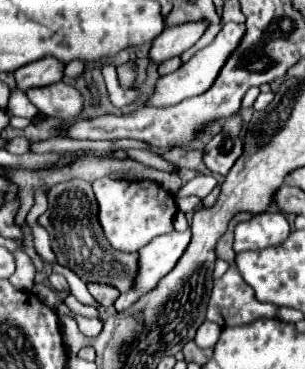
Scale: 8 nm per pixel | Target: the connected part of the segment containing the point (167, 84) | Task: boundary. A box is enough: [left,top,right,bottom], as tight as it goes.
[147,23,245,107]

